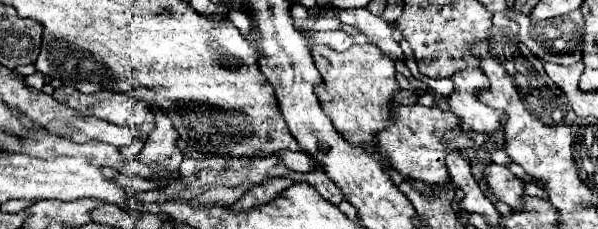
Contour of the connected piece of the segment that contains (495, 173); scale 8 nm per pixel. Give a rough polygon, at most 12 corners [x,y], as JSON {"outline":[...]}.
{"outline":[[484,166],[494,196],[510,208],[522,206],[524,182],[506,166]]}

